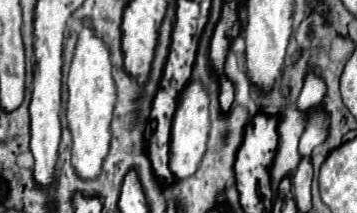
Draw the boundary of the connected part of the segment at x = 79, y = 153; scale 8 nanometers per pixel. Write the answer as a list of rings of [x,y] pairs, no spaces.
[[[83,20],[83,30],[77,40],[73,64],[69,70],[69,102],[67,102],[67,120],[73,134],[73,166],[81,178],[95,178],[101,172],[101,162],[109,150],[109,122],[115,104],[115,84],[111,78],[111,60],[109,50],[93,34],[87,20]]]

